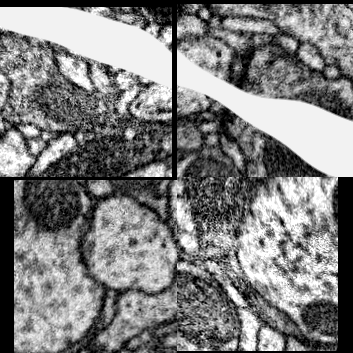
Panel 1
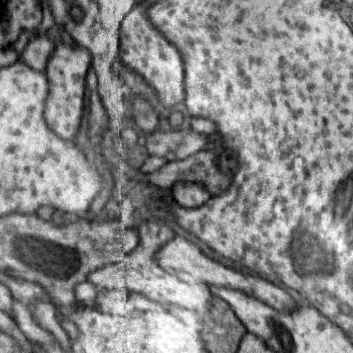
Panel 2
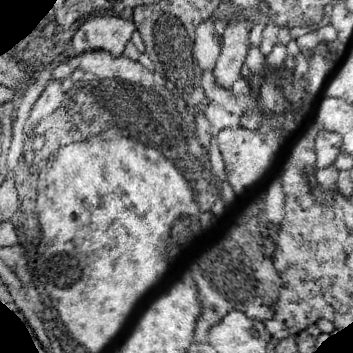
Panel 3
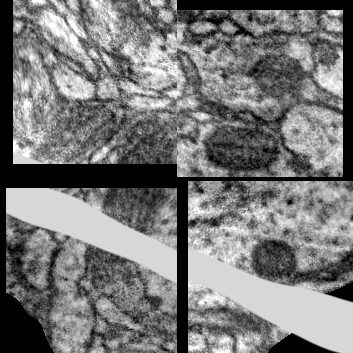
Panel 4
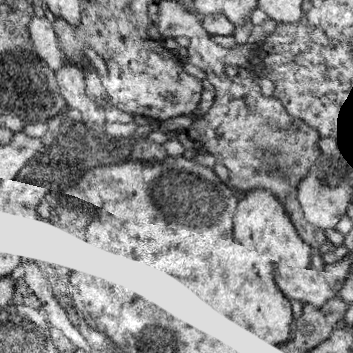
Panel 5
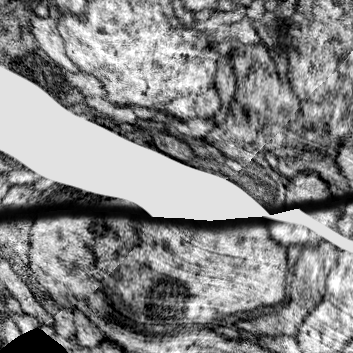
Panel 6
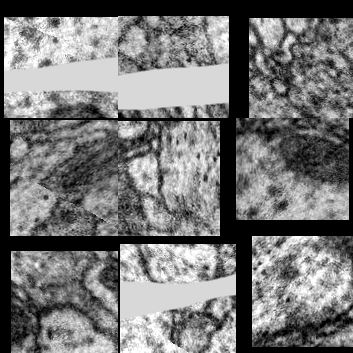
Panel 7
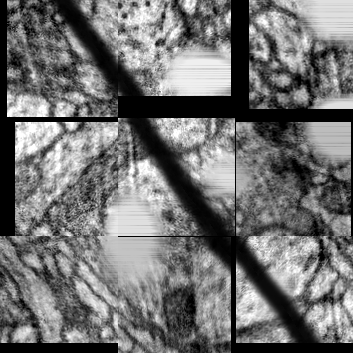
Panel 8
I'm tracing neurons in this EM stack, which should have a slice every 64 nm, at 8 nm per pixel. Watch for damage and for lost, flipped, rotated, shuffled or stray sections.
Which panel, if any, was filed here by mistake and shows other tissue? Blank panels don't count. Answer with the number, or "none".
2

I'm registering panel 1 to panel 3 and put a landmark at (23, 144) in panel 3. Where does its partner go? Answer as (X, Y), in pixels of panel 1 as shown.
(217, 268)

